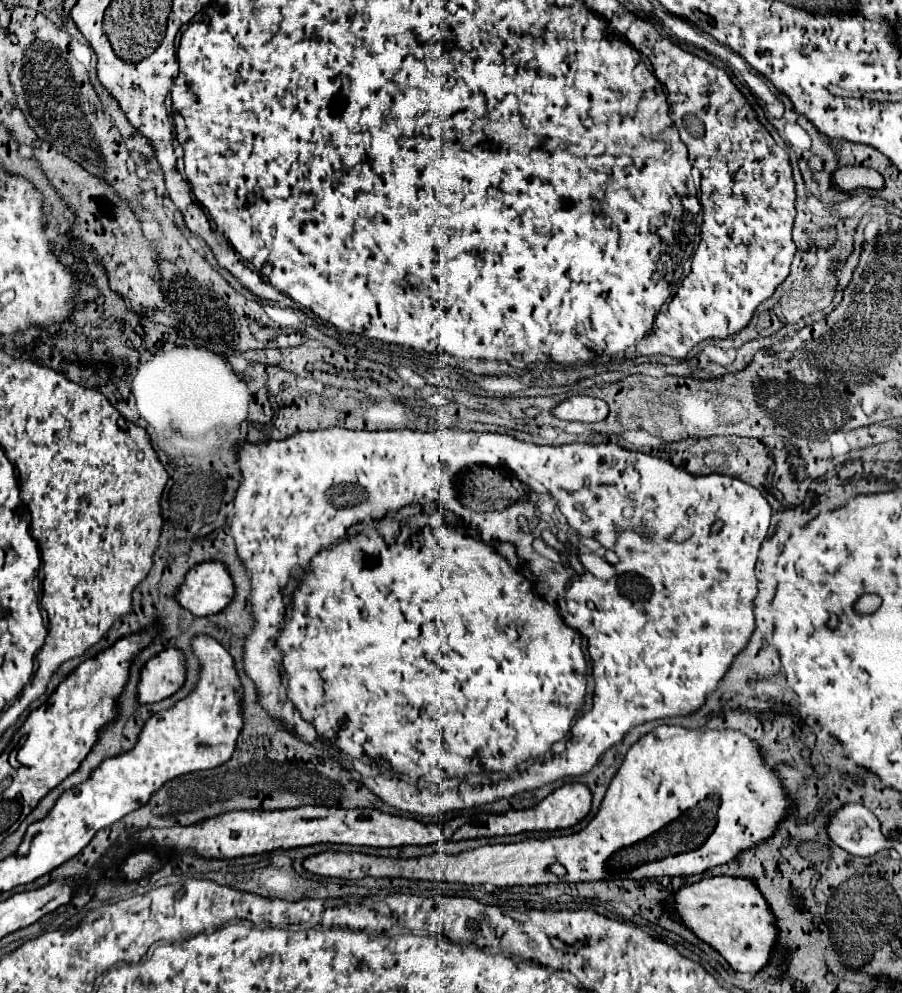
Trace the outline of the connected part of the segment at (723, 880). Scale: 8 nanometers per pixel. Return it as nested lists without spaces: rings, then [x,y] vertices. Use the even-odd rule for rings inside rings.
[[[731,876],[703,878],[679,888],[665,906],[671,920],[683,924],[699,940],[715,948],[741,974],[757,974],[769,962],[777,944],[779,932],[775,928],[775,916],[753,880]]]

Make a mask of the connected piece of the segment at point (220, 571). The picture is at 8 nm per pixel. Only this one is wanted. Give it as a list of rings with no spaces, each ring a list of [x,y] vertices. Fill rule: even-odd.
[[[203,562],[185,574],[183,584],[175,592],[177,602],[195,616],[211,616],[221,612],[235,594],[231,576],[221,562]]]

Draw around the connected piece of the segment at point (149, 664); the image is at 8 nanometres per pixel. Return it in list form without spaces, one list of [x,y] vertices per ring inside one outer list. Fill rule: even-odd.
[[[163,650],[149,658],[141,668],[137,684],[137,702],[151,704],[159,702],[181,688],[185,680],[183,654],[179,650]]]

